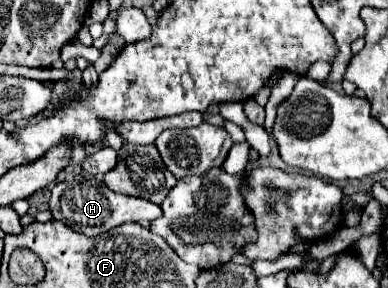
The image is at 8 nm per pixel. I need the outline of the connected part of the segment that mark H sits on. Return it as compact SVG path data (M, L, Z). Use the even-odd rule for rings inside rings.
M79 177L71 183L57 183L51 191L51 201L49 201L53 219L69 225L71 229L85 233L89 237L101 235L117 225L123 225L127 221L135 221L135 223L151 223L153 219L161 217L161 207L147 201L147 199L139 199L139 197L129 197L129 195L119 195L113 193L111 189L107 189L101 181L97 181L95 177Z

